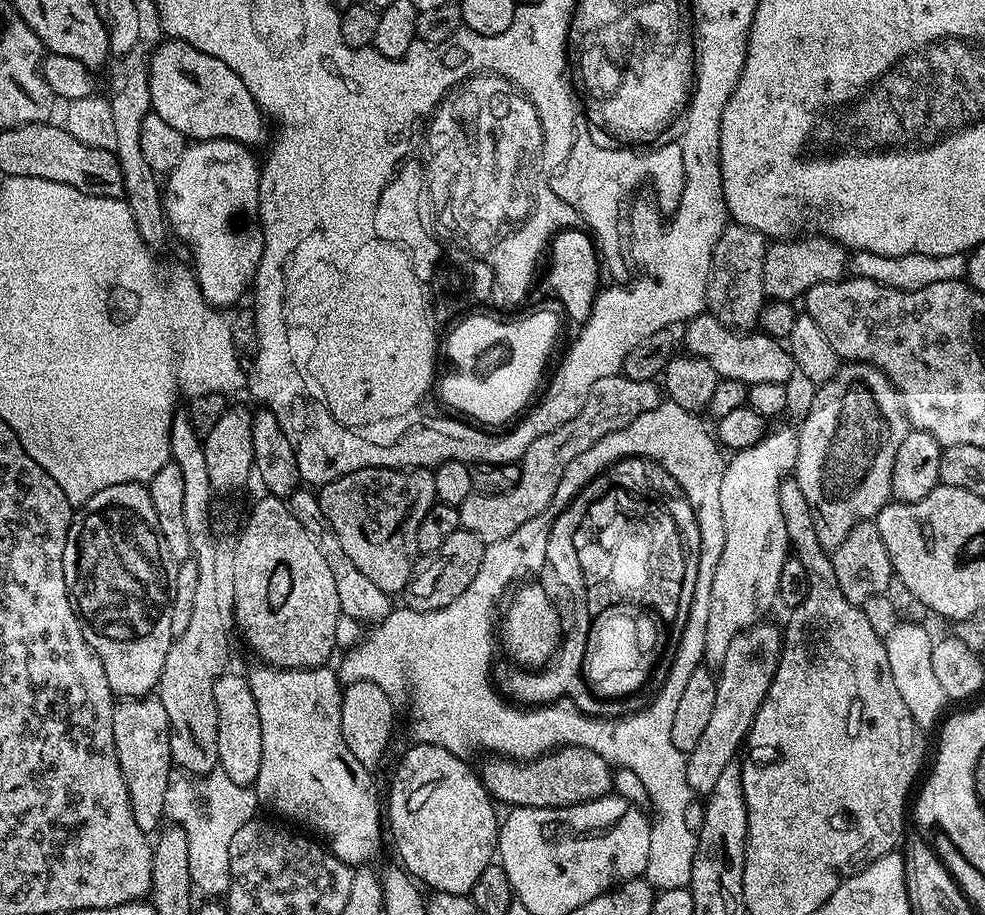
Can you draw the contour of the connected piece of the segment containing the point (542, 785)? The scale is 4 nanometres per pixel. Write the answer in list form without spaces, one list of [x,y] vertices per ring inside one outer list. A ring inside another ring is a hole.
[[[565,744],[534,760],[521,763],[511,758],[488,758],[478,768],[480,781],[493,801],[512,808],[569,808],[611,793],[614,772],[606,758],[577,744]]]

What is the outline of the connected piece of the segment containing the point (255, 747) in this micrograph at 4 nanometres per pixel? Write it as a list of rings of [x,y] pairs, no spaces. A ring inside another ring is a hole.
[[[225,671],[214,682],[214,706],[218,710],[218,768],[230,782],[252,786],[262,766],[262,722],[258,722],[258,706],[247,675],[239,676],[232,671]]]

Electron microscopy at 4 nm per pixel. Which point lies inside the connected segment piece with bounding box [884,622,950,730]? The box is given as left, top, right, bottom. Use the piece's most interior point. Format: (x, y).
(909, 646)

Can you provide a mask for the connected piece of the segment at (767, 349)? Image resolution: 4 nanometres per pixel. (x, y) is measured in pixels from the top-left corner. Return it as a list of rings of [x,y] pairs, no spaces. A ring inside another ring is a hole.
[[[701,314],[687,321],[682,332],[682,344],[687,355],[697,356],[710,362],[710,366],[714,366],[714,370],[721,378],[736,380],[747,386],[754,384],[787,385],[792,372],[794,376],[797,371],[791,351],[781,341],[775,340],[773,336],[765,336],[759,330],[739,332],[737,329],[727,328],[719,318],[711,314]]]

